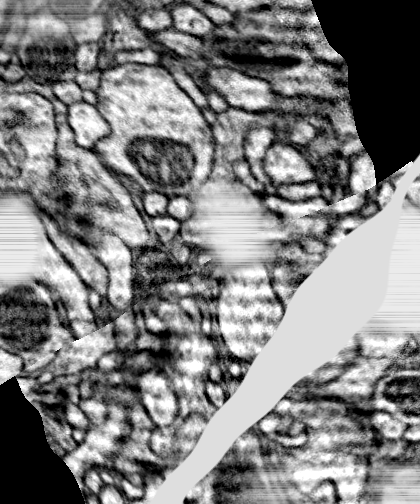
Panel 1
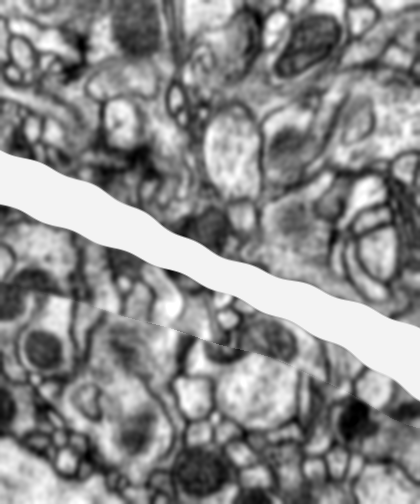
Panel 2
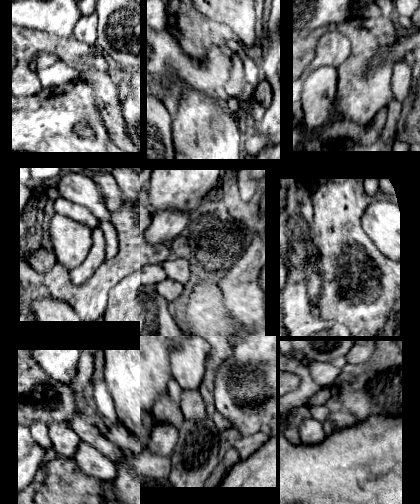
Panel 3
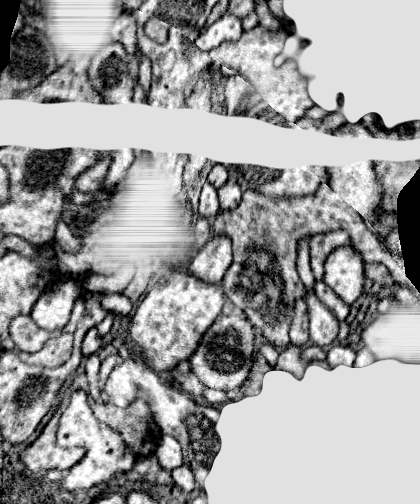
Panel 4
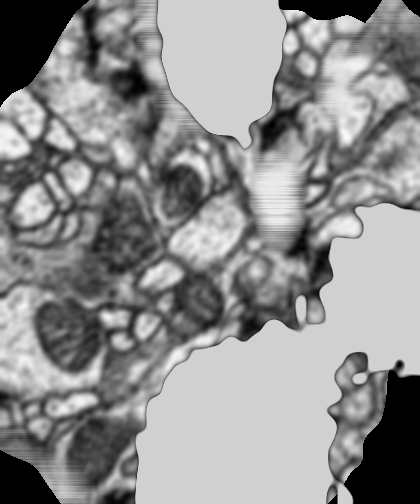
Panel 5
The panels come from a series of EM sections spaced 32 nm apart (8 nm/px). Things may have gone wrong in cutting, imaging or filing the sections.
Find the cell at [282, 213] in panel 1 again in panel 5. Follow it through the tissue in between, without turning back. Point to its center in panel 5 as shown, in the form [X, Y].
[75, 173]

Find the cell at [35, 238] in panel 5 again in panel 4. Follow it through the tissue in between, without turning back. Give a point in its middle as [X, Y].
[319, 244]

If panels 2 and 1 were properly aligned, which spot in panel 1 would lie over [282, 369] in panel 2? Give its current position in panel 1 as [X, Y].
[179, 109]

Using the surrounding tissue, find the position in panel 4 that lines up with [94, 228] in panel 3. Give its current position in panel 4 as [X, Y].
[318, 280]

